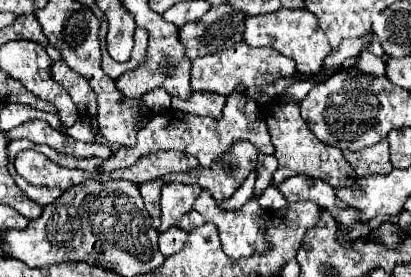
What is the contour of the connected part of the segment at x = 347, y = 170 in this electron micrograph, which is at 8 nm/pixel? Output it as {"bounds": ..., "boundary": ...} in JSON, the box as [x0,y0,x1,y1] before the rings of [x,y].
{"bounds":[267,96,357,188],"boundary":[[[279,96],[273,98],[271,104],[267,104],[267,128],[271,134],[271,142],[275,146],[275,158],[279,160],[279,168],[273,174],[273,184],[275,182],[283,182],[285,178],[303,174],[303,176],[311,176],[311,178],[321,178],[325,182],[329,182],[333,188],[345,188],[345,186],[353,186],[353,182],[357,180],[357,174],[353,174],[353,168],[349,166],[349,162],[343,158],[343,152],[335,146],[323,144],[305,124],[305,120],[299,114],[299,102]]]}

